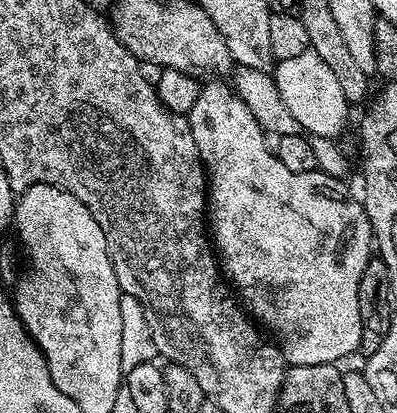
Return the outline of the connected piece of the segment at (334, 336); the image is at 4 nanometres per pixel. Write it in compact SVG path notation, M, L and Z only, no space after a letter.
M215 79L204 84L189 114L193 143L197 143L197 151L199 157L203 160L203 167L207 175L209 233L213 238L213 249L217 254L222 272L225 274L226 280L233 286L234 292L241 298L242 304L249 310L250 316L277 342L279 350L283 352L284 362L288 366L333 365L342 362L342 357L347 357L350 353L358 354L360 352L361 307L357 303L357 291L361 287L361 271L365 271L365 263L369 263L373 256L371 220L367 217L367 211L363 208L362 200L358 196L351 197L350 191L347 190L346 184L348 182L346 180L330 177L318 171L314 173L289 171L289 167L285 167L285 163L279 161L272 146L271 149L267 146L267 141L269 142L268 134L263 132L263 128L259 126L257 119L253 119L249 107L245 107L245 103L237 96L234 88L231 88L228 84L227 86L223 84L225 83L220 83Z

